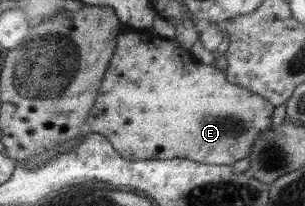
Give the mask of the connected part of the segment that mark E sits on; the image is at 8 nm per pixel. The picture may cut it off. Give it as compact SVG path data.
M139 30L121 31L117 36L119 45L116 46L116 54L112 56L112 64L105 73L103 82L100 87L100 93L97 94L96 105L93 106L91 113L89 113L89 128L90 132L104 135L112 142L113 147L126 160L146 160L146 159L192 159L199 163L206 164L221 164L222 166L232 166L234 162L248 157L253 149L253 144L257 136L261 132L265 132L271 128L271 117L273 117L273 104L266 100L261 94L251 91L244 87L239 87L233 84L227 78L227 72L223 69L215 68L214 65L204 65L199 63L190 50L187 50L175 40L162 38L155 31Z

